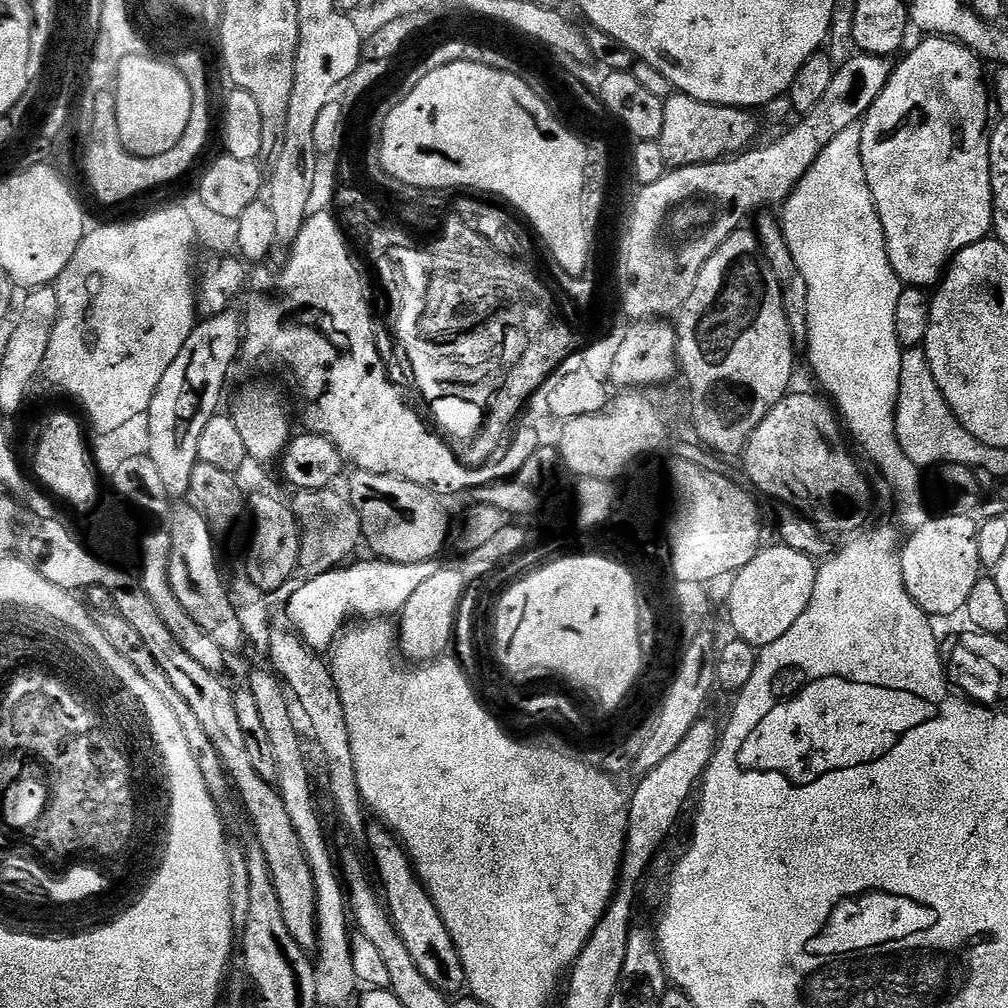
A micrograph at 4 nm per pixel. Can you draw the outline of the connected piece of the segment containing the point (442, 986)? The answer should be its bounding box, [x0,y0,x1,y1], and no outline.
[366,822,468,994]

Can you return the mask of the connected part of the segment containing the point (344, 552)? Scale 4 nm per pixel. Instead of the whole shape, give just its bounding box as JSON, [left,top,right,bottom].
[290,487,362,577]

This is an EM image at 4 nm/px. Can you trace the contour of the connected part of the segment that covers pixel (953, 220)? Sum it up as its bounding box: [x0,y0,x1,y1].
[860,36,992,289]

